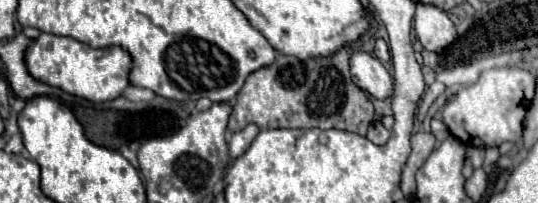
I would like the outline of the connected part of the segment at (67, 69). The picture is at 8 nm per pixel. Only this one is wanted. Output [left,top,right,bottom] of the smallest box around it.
[27,34,133,102]

